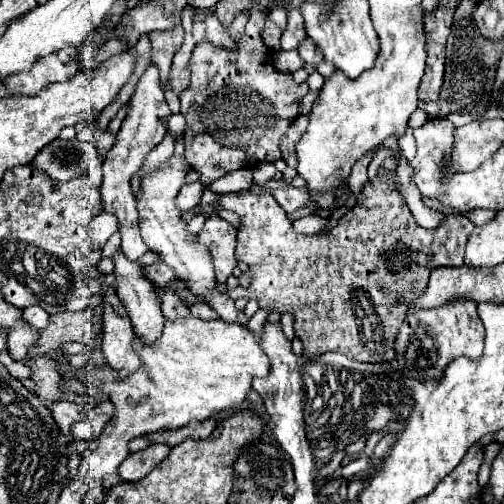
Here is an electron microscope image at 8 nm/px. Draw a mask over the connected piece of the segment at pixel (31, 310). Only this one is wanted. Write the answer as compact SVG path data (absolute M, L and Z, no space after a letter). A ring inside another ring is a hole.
M28 306L22 310L22 320L36 330L44 330L48 326L48 312L40 306Z

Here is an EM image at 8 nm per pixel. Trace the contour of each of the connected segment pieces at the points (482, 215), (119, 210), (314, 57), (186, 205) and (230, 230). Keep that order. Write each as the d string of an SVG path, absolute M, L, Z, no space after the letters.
M474 210L474 212L468 212L466 216L470 222L474 222L476 226L480 226L480 224L486 224L488 218L494 218L496 212L490 212L490 210Z
M150 64L144 72L144 76L140 78L136 92L130 98L130 110L126 120L122 122L122 128L116 136L116 144L112 146L112 150L108 152L106 160L104 160L104 180L102 180L102 204L104 210L114 214L120 222L120 236L122 236L122 252L130 258L130 260L138 260L148 246L144 244L142 236L140 236L140 228L138 228L138 210L136 210L136 198L132 194L130 188L130 178L132 174L136 174L146 158L146 154L162 142L164 134L166 134L166 124L170 118L170 108L164 100L164 92L160 86L160 70L156 64Z
M306 38L306 40L298 46L298 52L300 52L302 60L304 60L306 64L312 64L312 66L316 66L316 64L324 58L324 56L320 54L318 44L316 44L312 38Z
M200 182L184 184L176 198L176 204L180 206L180 210L192 210L198 204L198 200L202 198L202 192L204 192L204 186Z
M210 216L208 232L206 232L206 224L204 230L200 232L200 242L204 242L210 248L210 254L214 258L218 284L224 284L232 276L232 270L236 266L236 258L234 258L236 232L238 230L220 216Z

